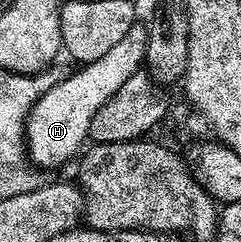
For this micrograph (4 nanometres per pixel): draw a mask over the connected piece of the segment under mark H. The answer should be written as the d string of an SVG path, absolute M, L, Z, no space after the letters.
M134 25L99 61L78 66L61 84L39 96L25 125L27 158L34 168L61 167L86 146L90 121L112 95L119 93L119 85L127 77L142 70L148 43L146 28Z

